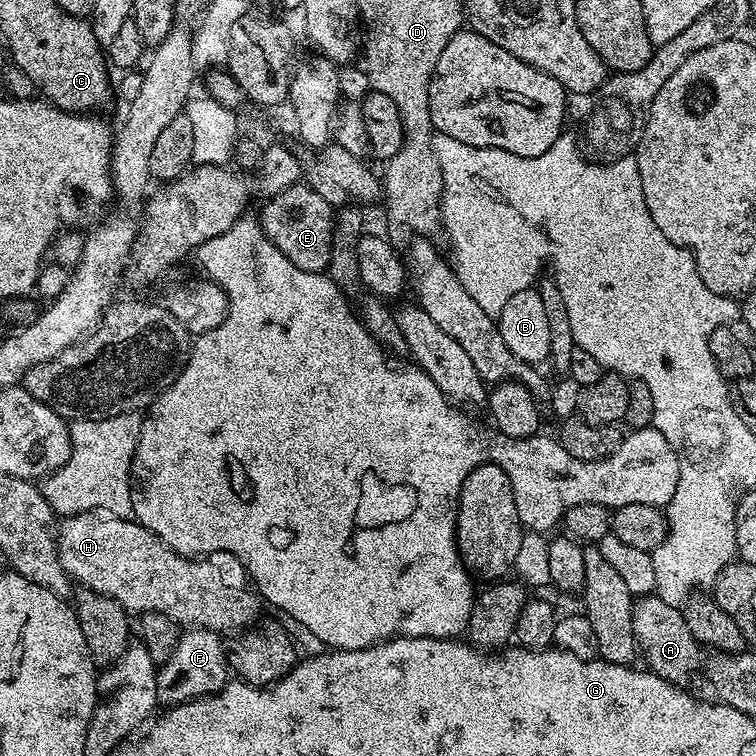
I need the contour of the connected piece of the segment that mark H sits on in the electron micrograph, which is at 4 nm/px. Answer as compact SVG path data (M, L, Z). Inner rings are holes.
M102 512L65 516L59 521L55 537L60 565L69 577L73 581L78 580L76 582L79 585L98 593L99 596L114 598L129 614L161 612L181 626L209 628L211 632L221 634L227 634L231 628L243 629L249 623L249 609L242 606L233 593L228 592L228 586L219 581L216 574L208 571L202 561L176 555L150 530L136 523L135 519L110 516Z

